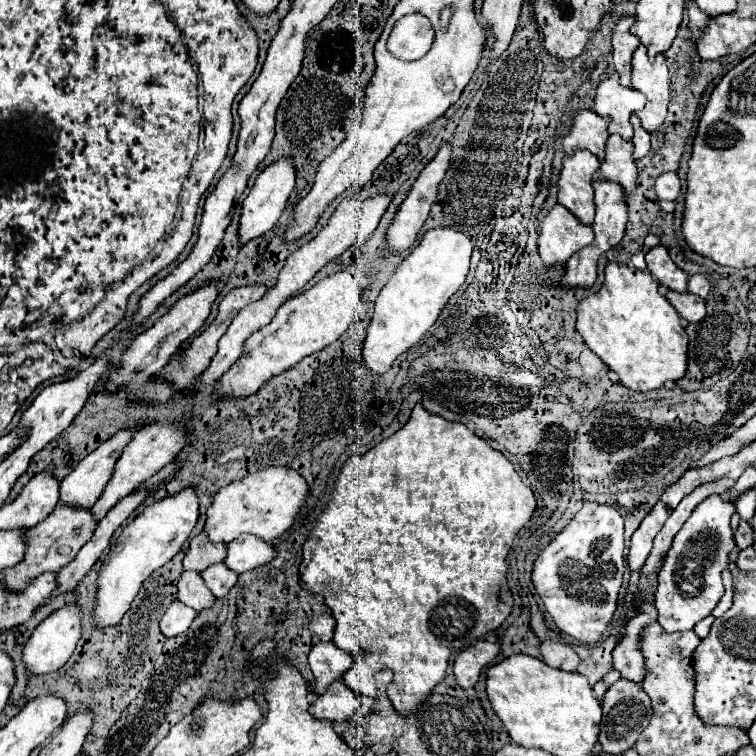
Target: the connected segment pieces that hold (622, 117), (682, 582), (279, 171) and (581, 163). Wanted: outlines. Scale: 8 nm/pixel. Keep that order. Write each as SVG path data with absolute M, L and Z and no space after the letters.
M618 74L600 80L594 96L594 112L616 124L628 124L630 114L642 110L646 98L642 92L618 84Z
M712 494L702 504L698 504L698 508L694 508L692 516L674 536L672 548L668 550L668 558L658 574L658 590L654 598L658 610L658 624L666 632L692 630L694 624L710 616L720 602L724 594L720 574L724 568L728 568L728 554L736 546L730 528L730 518L734 512L734 504L726 502L718 494Z
M280 160L278 164L272 164L270 168L260 172L254 188L250 190L250 194L246 196L242 204L242 214L240 214L240 224L238 224L238 244L240 246L262 236L278 222L292 188L294 188L294 168L290 168L290 160Z
M576 148L572 156L564 156L558 178L558 204L566 206L584 224L594 220L592 174L598 170L598 158L588 150Z

